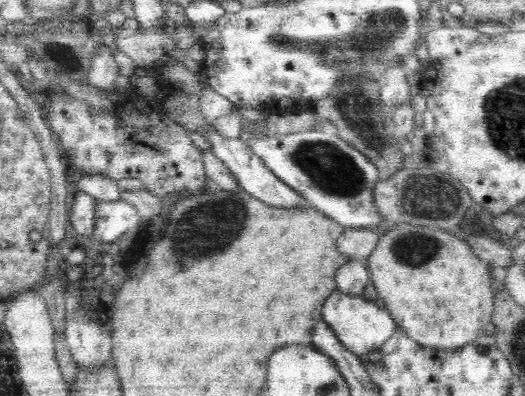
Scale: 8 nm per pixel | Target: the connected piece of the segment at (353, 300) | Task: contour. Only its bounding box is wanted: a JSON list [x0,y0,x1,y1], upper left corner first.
[320,289,398,356]

